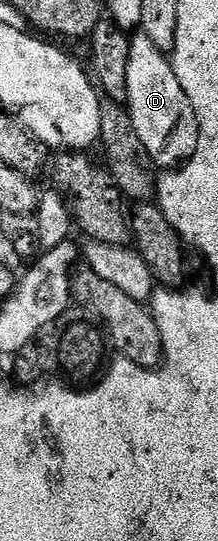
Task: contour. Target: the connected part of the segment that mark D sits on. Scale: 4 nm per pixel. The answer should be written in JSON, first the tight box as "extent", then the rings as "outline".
{"extent":[127,32,198,168],"outline":[[[141,32],[130,38],[127,66],[127,103],[130,119],[155,167],[178,168],[194,157],[198,147],[198,117],[176,80],[174,63]]]}

